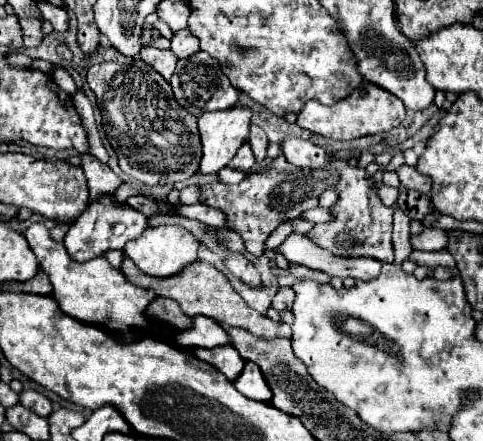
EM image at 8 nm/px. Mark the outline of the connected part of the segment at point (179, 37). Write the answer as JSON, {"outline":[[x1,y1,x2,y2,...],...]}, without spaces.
{"outline":[[183,29,179,33,173,35,171,39,171,51,179,57,179,59,187,59,193,53,199,51,199,39,195,35,191,35,189,29]]}

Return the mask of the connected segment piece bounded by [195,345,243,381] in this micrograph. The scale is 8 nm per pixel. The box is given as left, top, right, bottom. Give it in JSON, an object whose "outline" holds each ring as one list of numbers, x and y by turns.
{"outline":[[229,345,217,349,195,349,195,357,211,363,229,381,235,381,235,377,239,377,239,369,243,369,243,359,239,357,237,349,231,349]]}

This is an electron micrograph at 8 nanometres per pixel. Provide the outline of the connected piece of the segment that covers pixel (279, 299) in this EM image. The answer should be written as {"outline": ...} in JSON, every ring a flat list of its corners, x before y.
{"outline":[[281,287,273,299,273,309,275,311,283,311,283,309,291,309,295,299,295,293,291,287]]}

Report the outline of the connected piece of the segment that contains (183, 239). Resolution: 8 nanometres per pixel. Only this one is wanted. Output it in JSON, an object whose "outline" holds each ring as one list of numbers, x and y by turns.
{"outline":[[159,225,159,227,147,227,137,239,129,241,123,251,143,273,153,277,171,277,197,259,197,249,199,239,191,231,179,225]]}

